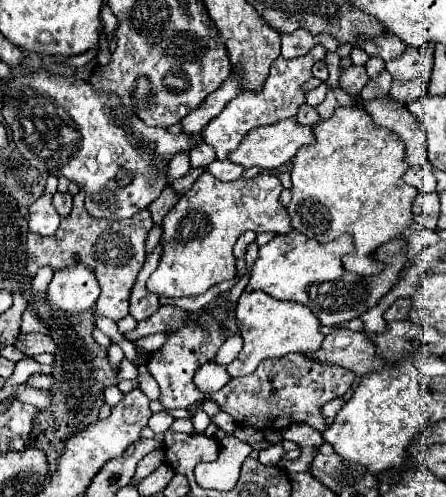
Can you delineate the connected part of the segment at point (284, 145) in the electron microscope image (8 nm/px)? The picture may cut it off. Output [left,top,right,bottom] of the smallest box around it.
[228,120,314,170]

